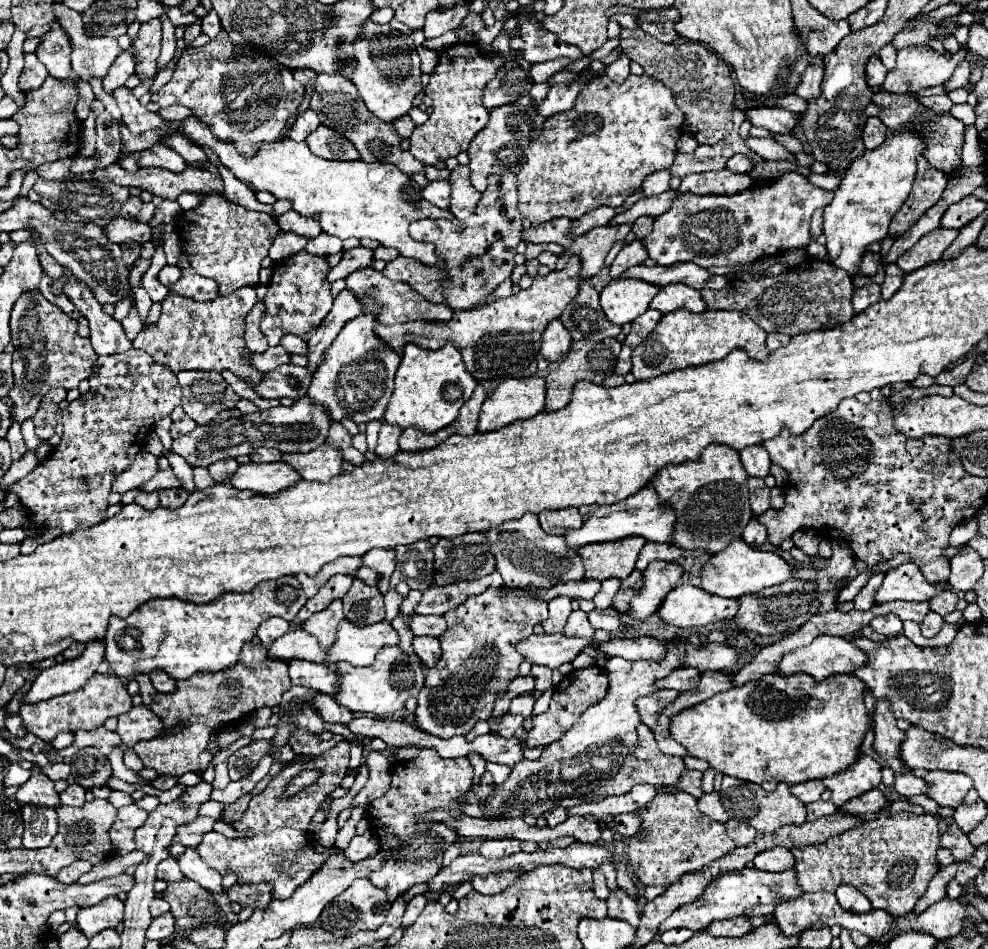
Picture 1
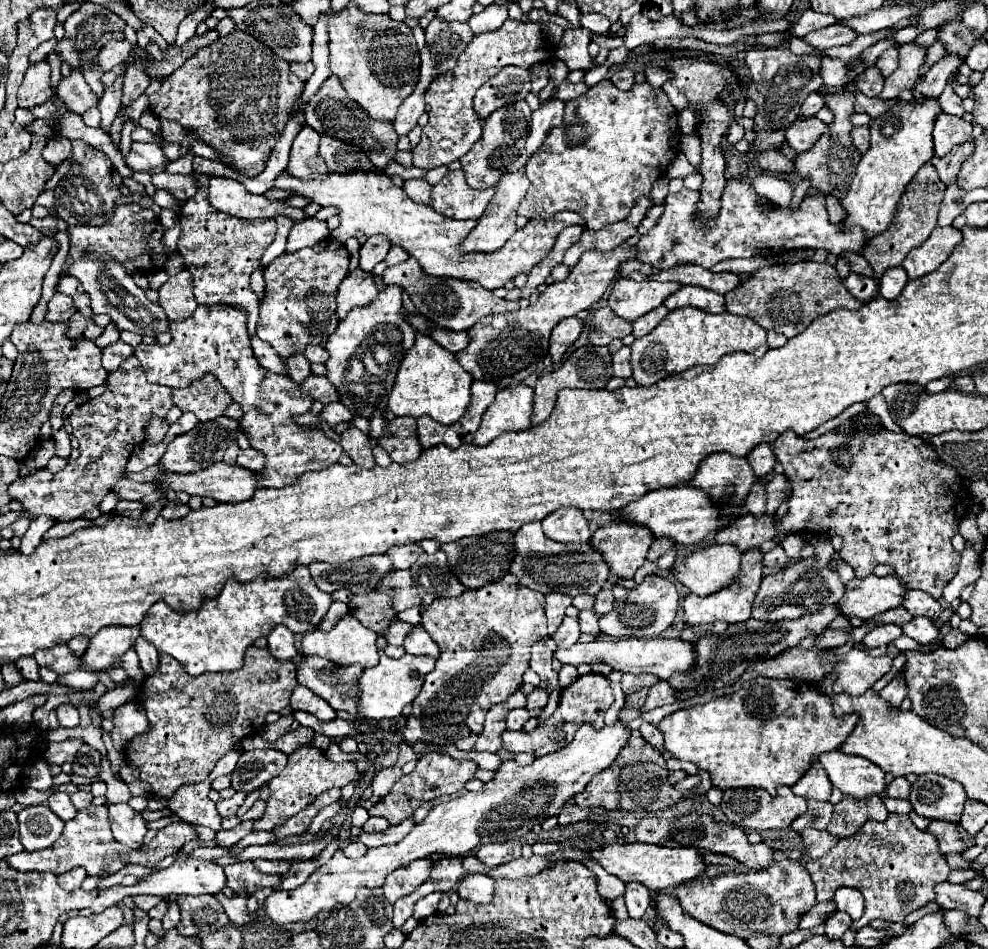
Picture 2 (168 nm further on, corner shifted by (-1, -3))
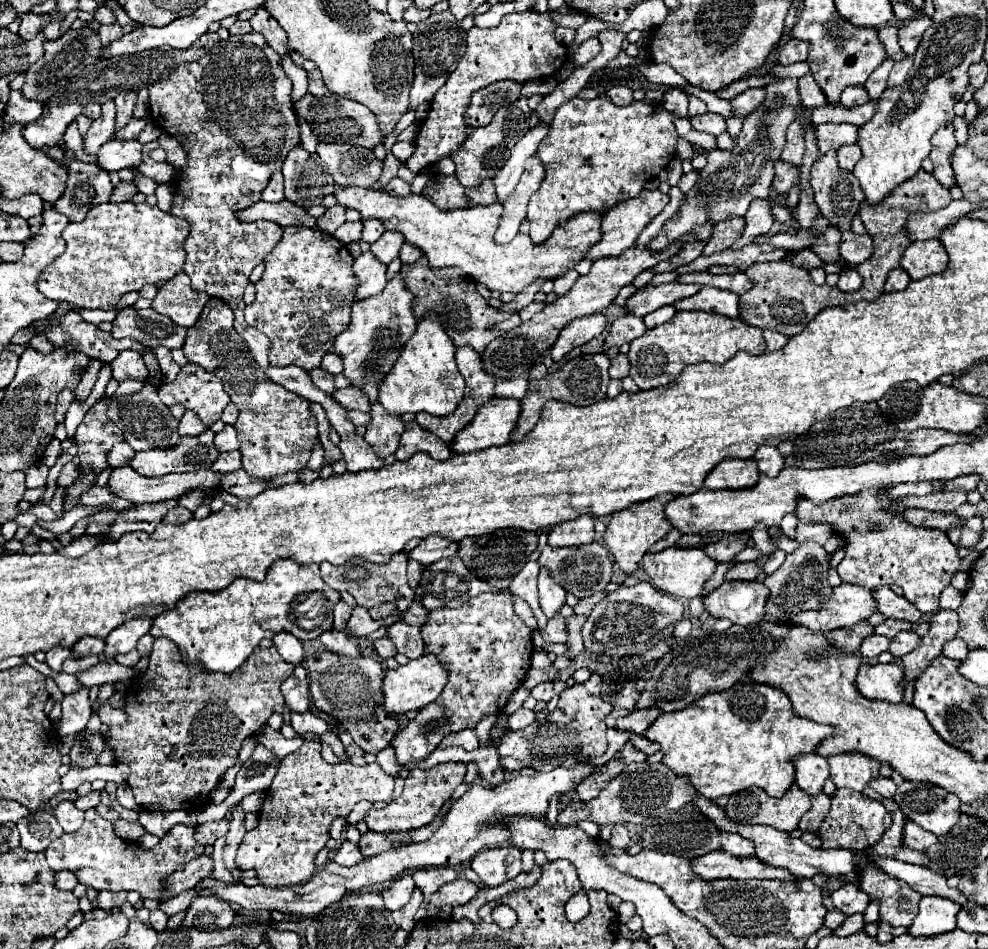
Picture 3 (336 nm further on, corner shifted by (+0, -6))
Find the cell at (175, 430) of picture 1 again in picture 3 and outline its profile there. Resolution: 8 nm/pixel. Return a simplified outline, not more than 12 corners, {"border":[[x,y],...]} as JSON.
{"border":[[190,410],[180,418],[180,436],[196,436],[206,426]]}

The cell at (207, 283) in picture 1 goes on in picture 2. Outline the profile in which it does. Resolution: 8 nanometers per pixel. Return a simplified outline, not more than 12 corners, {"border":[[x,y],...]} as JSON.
{"border":[[187,269],[163,283],[159,303],[171,321],[197,309]]}

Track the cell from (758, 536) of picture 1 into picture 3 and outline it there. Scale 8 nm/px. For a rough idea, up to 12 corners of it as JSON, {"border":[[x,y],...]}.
{"border":[[726,580],[704,596],[714,618],[748,626],[764,618],[768,588]]}

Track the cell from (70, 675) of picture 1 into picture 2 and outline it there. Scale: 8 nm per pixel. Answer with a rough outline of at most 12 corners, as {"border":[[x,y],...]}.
{"border":[[105,627],[81,657],[107,671],[135,645],[139,627]]}

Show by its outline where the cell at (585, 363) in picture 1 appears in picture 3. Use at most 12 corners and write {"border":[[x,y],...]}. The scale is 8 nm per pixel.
{"border":[[604,352],[572,358],[530,380],[516,430],[522,440],[556,398],[594,404],[606,398],[610,360]]}

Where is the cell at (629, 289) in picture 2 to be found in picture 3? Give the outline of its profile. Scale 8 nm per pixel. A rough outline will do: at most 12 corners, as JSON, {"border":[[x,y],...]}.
{"border":[[658,284],[636,290],[626,312],[646,316],[700,290],[698,284]]}

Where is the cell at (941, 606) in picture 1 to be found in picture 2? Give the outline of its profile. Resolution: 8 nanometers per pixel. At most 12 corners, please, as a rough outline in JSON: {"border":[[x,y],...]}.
{"border":[[907,591],[903,607],[913,617],[937,619],[941,605],[921,591]]}

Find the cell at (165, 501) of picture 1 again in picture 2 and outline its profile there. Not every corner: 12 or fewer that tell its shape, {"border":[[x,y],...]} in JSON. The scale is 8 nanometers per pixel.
{"border":[[169,503],[161,511],[165,519],[181,519],[189,505]]}

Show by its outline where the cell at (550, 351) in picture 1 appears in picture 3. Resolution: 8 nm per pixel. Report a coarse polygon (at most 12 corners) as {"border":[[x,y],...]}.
{"border":[[602,312],[572,320],[550,354],[560,362],[572,348],[596,338],[606,326]]}

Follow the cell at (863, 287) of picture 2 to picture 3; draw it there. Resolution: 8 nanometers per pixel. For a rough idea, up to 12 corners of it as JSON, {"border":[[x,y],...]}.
{"border":[[848,268],[836,284],[842,292],[856,292],[862,276]]}

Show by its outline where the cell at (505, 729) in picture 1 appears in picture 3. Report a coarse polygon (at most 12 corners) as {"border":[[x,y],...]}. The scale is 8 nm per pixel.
{"border":[[520,708],[510,716],[512,730],[526,728],[534,712]]}

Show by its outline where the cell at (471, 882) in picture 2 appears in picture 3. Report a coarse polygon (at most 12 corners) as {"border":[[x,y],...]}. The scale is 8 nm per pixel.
{"border":[[466,878],[444,884],[432,900],[436,904],[462,906],[478,892]]}

